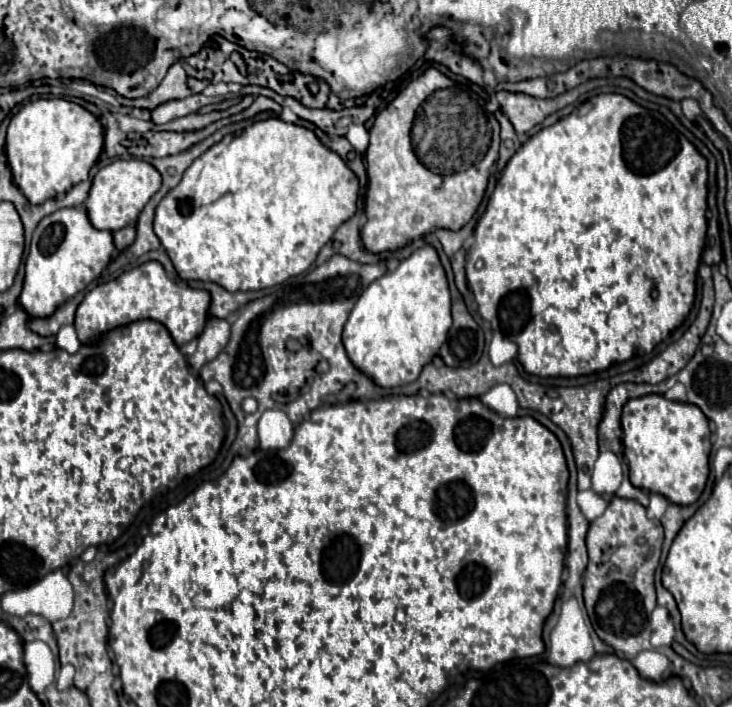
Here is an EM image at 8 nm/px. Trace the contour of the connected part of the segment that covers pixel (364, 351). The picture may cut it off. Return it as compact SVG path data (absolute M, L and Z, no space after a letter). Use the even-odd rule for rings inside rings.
M432 246L418 248L394 272L374 280L358 298L342 332L348 358L378 386L392 388L414 382L448 336L450 304L446 272L436 250Z

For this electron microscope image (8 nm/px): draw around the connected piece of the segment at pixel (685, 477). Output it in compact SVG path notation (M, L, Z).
M646 394L628 400L622 410L624 456L630 468L630 482L636 488L660 492L674 504L694 504L710 474L710 428L696 404L674 402L662 394Z

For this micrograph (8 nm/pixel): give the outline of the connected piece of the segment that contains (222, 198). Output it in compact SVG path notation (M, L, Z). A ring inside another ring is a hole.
M266 118L266 120L258 120L258 122L250 124L242 132L224 136L220 142L210 146L200 158L196 158L190 164L190 168L186 168L186 172L182 174L180 184L176 188L172 188L160 200L160 204L156 208L156 218L154 218L154 232L160 238L160 242L166 248L166 252L170 254L170 260L172 260L172 264L174 264L174 268L176 268L180 278L216 282L216 284L222 284L222 288L226 288L228 292L262 290L262 288L270 288L270 286L282 284L284 280L302 274L304 270L308 270L314 264L320 248L334 236L336 228L356 212L358 188L360 188L360 184L358 184L356 174L348 168L348 164L336 152L330 152L330 148L326 148L318 140L318 136L314 136L312 130L308 130L304 126L282 122L278 118Z

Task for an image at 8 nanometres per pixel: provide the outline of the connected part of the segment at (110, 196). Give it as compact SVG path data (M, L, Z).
M138 158L114 160L112 164L100 168L98 174L94 176L94 184L86 200L86 210L92 226L114 232L128 224L134 224L138 214L142 212L142 208L158 188L160 188L158 170L144 160L138 160Z

